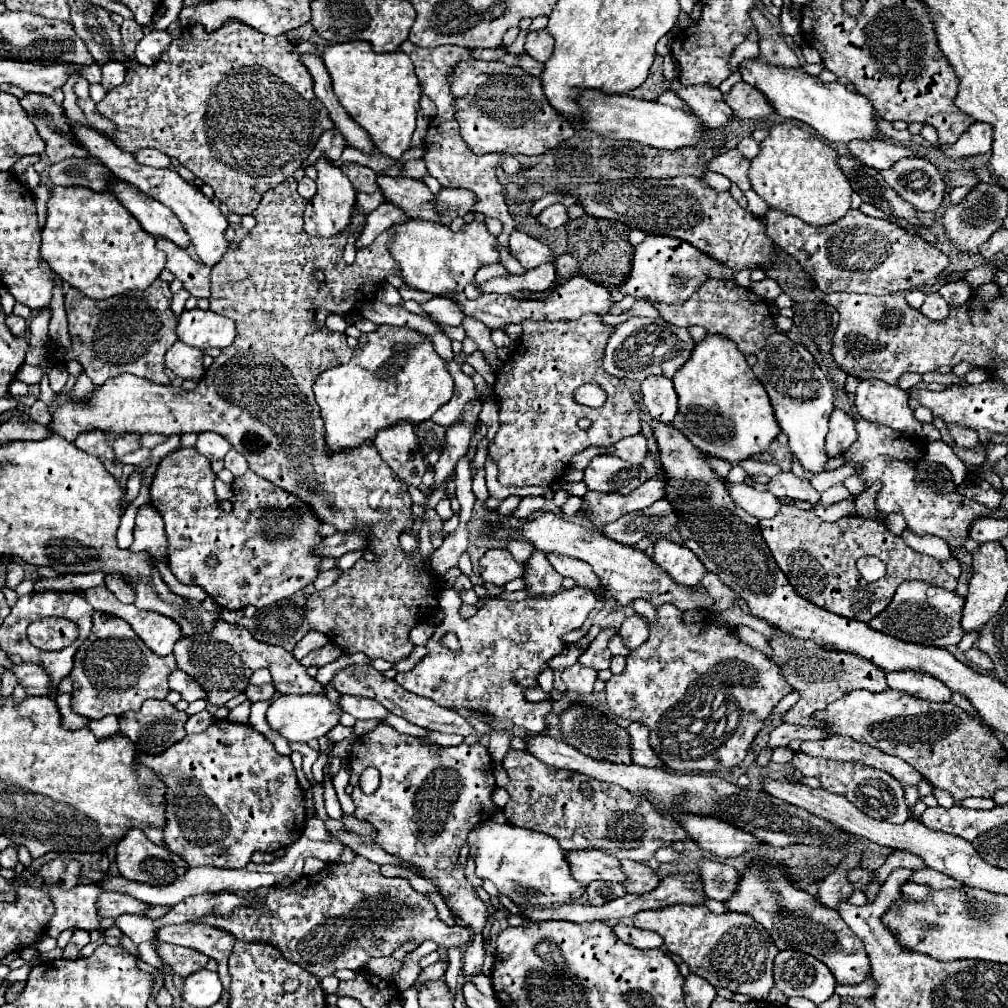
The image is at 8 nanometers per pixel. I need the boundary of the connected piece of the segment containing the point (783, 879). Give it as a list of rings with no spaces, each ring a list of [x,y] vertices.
[[[752,862],[740,878],[740,890],[726,906],[730,912],[744,912],[760,922],[780,950],[800,950],[816,956],[830,968],[838,984],[860,984],[872,972],[862,940],[846,926],[840,914],[830,908],[820,908],[814,896],[798,890],[778,864]]]

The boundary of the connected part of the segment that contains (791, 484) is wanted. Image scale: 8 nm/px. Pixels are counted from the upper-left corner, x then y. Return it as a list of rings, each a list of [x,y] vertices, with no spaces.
[[[782,472],[770,478],[770,482],[766,484],[766,490],[772,492],[776,498],[790,496],[790,498],[808,500],[808,502],[816,502],[820,498],[820,494],[810,486],[808,478],[798,478],[792,472]]]

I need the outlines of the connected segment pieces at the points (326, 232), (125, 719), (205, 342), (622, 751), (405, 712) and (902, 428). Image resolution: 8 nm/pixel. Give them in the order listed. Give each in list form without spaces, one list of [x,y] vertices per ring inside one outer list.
[[[320,160],[320,164],[316,164],[316,170],[318,170],[318,178],[316,178],[318,192],[306,204],[304,232],[308,232],[310,236],[322,236],[322,238],[338,236],[352,222],[352,208],[356,204],[356,190],[352,188],[348,176],[344,176],[334,164],[322,164],[322,160]]]
[[[146,700],[144,706],[140,708],[140,712],[126,712],[118,720],[120,720],[120,732],[132,740],[132,744],[136,746],[138,752],[160,754],[186,736],[184,724],[186,724],[188,716],[184,712],[178,712],[166,700]]]
[[[192,308],[182,312],[176,328],[178,340],[188,346],[206,350],[206,348],[226,348],[234,342],[236,326],[230,318],[220,316],[212,310]]]
[[[572,704],[570,708],[566,708],[560,714],[560,730],[564,734],[566,744],[570,744],[578,752],[582,752],[594,760],[610,760],[614,764],[632,764],[628,730],[618,726],[614,720],[608,718],[606,712],[600,712],[598,708]]]
[[[354,664],[354,666],[346,666],[340,672],[336,672],[330,680],[332,688],[344,696],[344,694],[352,694],[352,696],[362,696],[362,698],[372,698],[376,702],[380,702],[386,710],[390,710],[396,716],[406,718],[412,724],[418,724],[422,728],[428,730],[436,730],[436,732],[446,732],[446,734],[460,734],[460,736],[468,736],[474,734],[472,726],[466,722],[466,718],[462,718],[460,714],[456,714],[450,708],[442,708],[436,702],[428,700],[428,698],[420,698],[404,688],[400,688],[400,684],[396,684],[396,680],[386,678],[382,672],[374,670],[370,664]]]
[[[860,380],[856,390],[856,410],[864,420],[878,422],[906,436],[920,436],[922,424],[908,406],[908,392],[888,386],[882,380]]]

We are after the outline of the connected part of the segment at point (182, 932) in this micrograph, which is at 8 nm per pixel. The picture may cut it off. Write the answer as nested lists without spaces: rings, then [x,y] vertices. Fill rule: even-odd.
[[[180,924],[180,926],[164,926],[162,932],[156,936],[160,942],[172,942],[178,946],[194,948],[204,956],[218,962],[218,976],[222,980],[224,990],[230,986],[230,972],[228,972],[228,956],[236,938],[228,932],[220,932],[218,928],[208,928],[206,924]]]

